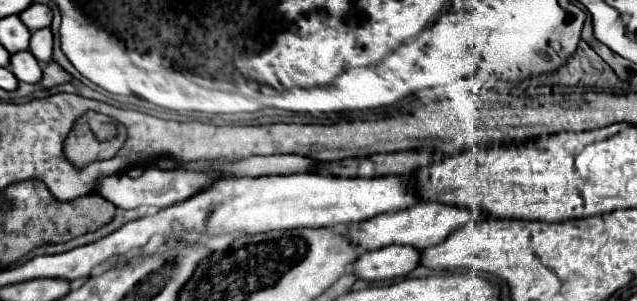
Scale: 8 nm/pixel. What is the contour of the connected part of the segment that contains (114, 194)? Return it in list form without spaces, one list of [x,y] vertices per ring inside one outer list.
[[[149,168],[143,172],[139,178],[131,178],[127,174],[111,174],[103,176],[95,182],[95,194],[103,196],[105,200],[113,202],[119,208],[137,208],[141,204],[149,206],[171,206],[175,202],[181,202],[183,198],[189,198],[191,194],[197,194],[199,188],[209,186],[217,176],[215,174],[201,174],[201,172],[183,172],[183,170],[159,170],[159,168]]]

